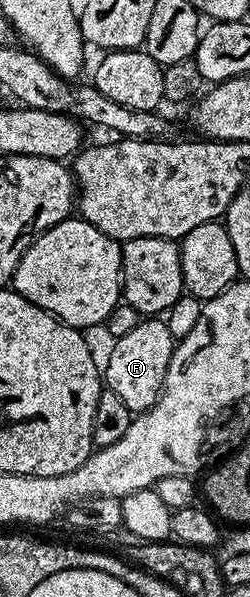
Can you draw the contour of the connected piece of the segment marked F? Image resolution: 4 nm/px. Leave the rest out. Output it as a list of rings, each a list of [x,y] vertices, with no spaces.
[[[144,318],[137,329],[132,329],[130,333],[125,333],[125,337],[110,344],[112,347],[107,355],[107,367],[105,363],[106,390],[117,393],[117,397],[121,397],[121,401],[125,401],[125,405],[133,413],[148,411],[163,391],[163,382],[176,342],[162,318]]]

